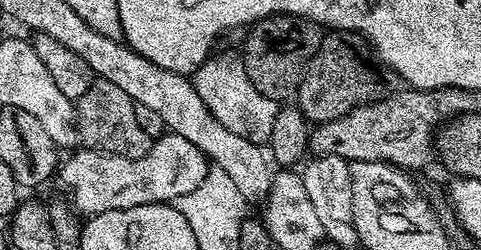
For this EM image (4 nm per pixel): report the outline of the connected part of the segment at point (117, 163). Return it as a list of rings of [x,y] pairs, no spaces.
[[[170,132],[155,138],[150,151],[138,159],[95,153],[93,149],[83,147],[77,148],[72,155],[68,162],[59,166],[58,179],[60,177],[61,187],[68,192],[66,197],[72,209],[80,215],[174,203],[182,195],[190,195],[190,191],[194,191],[210,172],[210,162],[204,152],[194,147],[190,139],[182,139],[182,135]]]

